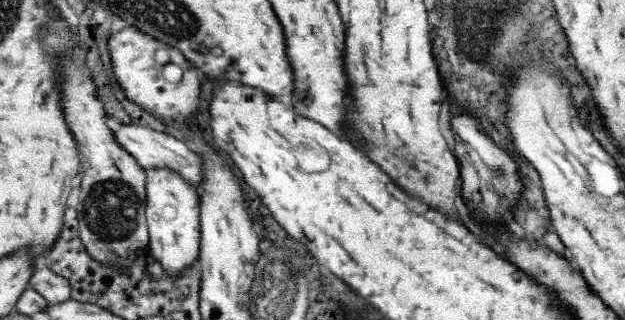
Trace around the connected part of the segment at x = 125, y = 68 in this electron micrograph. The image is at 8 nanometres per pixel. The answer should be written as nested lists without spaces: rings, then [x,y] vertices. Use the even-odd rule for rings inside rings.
[[[125,23],[121,31],[111,33],[109,37],[113,71],[118,78],[117,81],[125,90],[127,98],[133,100],[147,109],[157,118],[165,121],[185,121],[194,115],[201,103],[201,81],[205,77],[197,67],[187,60],[187,57],[177,48],[170,47],[165,43],[155,39],[152,35],[147,35],[133,25]],[[171,63],[179,66],[183,71],[183,76],[179,83],[169,83],[163,77],[165,65]]]

